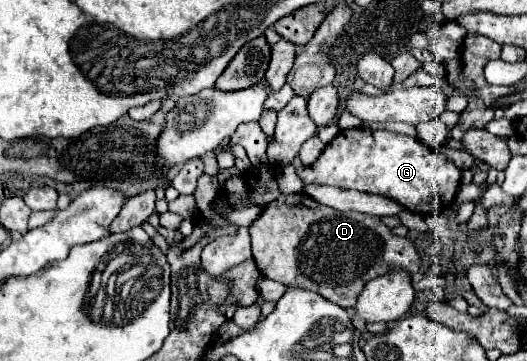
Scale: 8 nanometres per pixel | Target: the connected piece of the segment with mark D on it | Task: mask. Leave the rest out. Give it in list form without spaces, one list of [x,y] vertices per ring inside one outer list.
[[[306,193],[282,195],[276,201],[268,203],[266,209],[260,213],[260,217],[250,225],[250,237],[252,237],[252,255],[262,275],[284,285],[306,287],[344,309],[352,309],[356,305],[356,297],[370,279],[386,275],[394,269],[404,269],[410,275],[416,275],[420,273],[422,267],[420,253],[416,251],[414,243],[408,237],[396,237],[382,223],[382,219],[356,211],[336,211],[332,207],[316,203]]]

